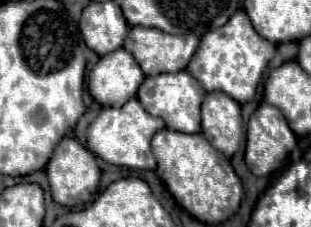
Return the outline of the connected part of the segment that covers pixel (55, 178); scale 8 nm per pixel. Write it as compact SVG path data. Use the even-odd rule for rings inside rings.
M64 136L58 142L58 146L54 148L54 154L46 166L46 174L48 174L54 202L58 202L62 206L70 206L70 208L82 206L84 202L88 202L100 182L100 168L96 164L94 154L90 154L74 136Z

